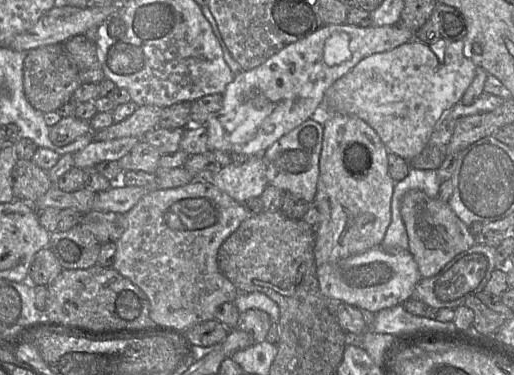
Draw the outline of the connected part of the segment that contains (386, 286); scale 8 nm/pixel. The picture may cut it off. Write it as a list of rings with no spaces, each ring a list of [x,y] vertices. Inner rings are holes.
[[[381,246],[363,253],[317,266],[316,276],[322,295],[372,313],[403,305],[422,279],[417,263],[409,251],[385,251]]]

